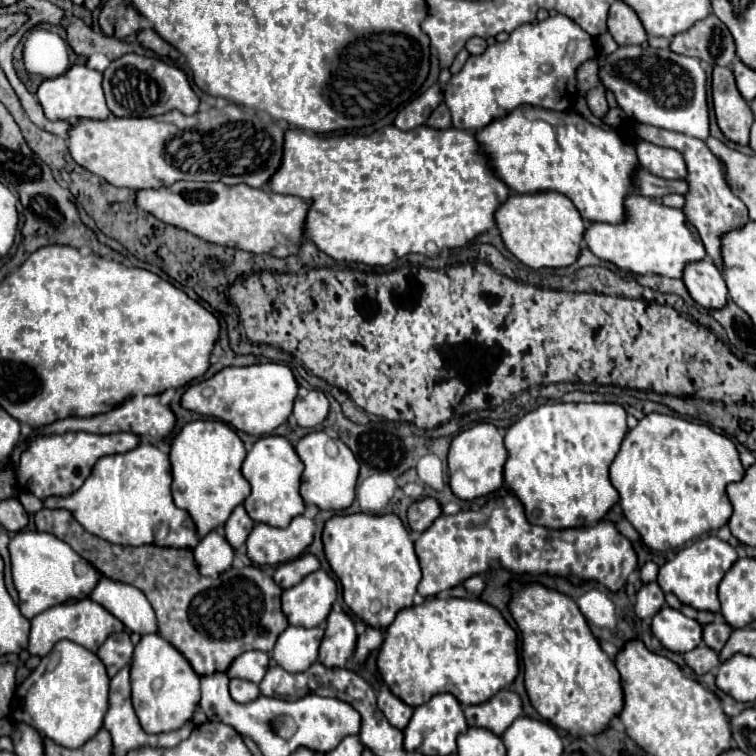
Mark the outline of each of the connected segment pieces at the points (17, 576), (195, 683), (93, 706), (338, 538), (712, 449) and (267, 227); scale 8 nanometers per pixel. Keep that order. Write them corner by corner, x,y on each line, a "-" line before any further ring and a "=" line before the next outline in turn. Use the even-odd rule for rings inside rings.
18,532
10,544
12,578
20,596
20,612
32,620
38,612
62,604
66,600
82,600
92,594
100,580
100,572
82,556
78,556
66,542
46,532
=
144,634
136,644
130,664
130,684
136,716
148,734
180,728
192,718
200,700
200,676
190,668
188,660
158,634
=
60,640
22,682
20,690
24,692
16,692
18,702
12,702
10,720
30,724
60,746
78,748
102,728
108,710
108,682
106,668
94,652
70,640
=
336,514
324,524
322,544
328,564
342,582
344,602
366,624
384,630
398,610
412,606
422,572
408,530
396,514
=
648,414
636,428
628,430
620,452
610,464
610,482
620,494
622,512
638,530
642,542
652,550
664,550
666,546
680,548
686,542
724,526
732,516
732,504
724,488
730,482
742,480
742,476
744,468
730,438
716,434
704,424
664,414
=
174,182
172,186
166,188
148,188
148,190
138,190
136,192
136,204
144,212
150,212
158,220
172,224
176,228
182,228
202,240
220,244
220,246
230,246
230,248
240,248
246,252
254,254
272,254
278,258
296,254
300,240
304,236
304,218
308,212
308,202
298,198
298,196
282,196
274,194
264,188
250,188
246,184
236,184
228,186
222,182

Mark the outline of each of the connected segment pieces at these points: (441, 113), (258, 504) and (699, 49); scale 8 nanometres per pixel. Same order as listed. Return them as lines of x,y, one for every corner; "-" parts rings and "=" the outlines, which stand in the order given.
442,102
428,118
426,122
430,128
450,128
450,110
448,106
=
262,436
252,450
246,454
242,464
242,474
250,482
252,492
244,500
244,508
254,522
264,522
270,526
286,528
294,516
304,514
304,502
300,498
298,486
304,464
298,458
294,446
282,436
=
706,16
672,38
670,50
698,58
710,66
728,66
734,60
734,40
728,28
714,16

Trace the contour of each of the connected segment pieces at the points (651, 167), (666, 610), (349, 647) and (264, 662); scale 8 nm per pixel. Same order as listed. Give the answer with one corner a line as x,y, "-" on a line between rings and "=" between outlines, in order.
650,142
636,144
636,156
642,168
664,180
682,180
686,176
686,166
682,154
672,148
662,148
=
664,606
652,620
652,632
654,636
658,636
658,640
664,644
664,648
672,650
672,652
688,652
692,648
696,648
698,644
702,644
702,626
692,620
686,618
680,610
674,610
670,606
=
332,610
326,620
326,634
320,644
320,662
328,668
342,668
356,648
356,628
342,610
=
252,650
252,652
244,652
242,656
238,656
234,664
230,664
226,674
228,678
242,678
242,680
260,684
266,670
268,670
268,656
264,652

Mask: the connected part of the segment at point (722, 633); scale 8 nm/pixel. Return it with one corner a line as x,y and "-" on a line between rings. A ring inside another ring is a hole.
724,620
710,622
704,626
704,644
710,646
712,650
720,652
724,648
726,640
730,638
730,632
732,632
732,626
726,624

